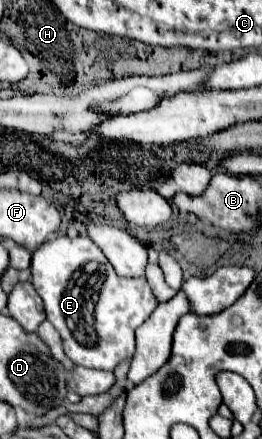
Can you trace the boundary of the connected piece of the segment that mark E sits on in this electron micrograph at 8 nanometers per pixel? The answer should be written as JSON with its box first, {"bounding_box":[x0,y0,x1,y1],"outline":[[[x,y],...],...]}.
{"bounding_box":[32,236,158,370],"outline":[[[56,236],[32,254],[32,284],[44,300],[48,322],[58,330],[66,356],[78,366],[114,370],[134,354],[134,330],[158,306],[146,278],[122,278],[88,236]]]}

